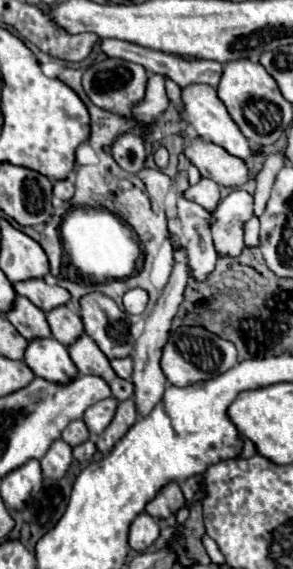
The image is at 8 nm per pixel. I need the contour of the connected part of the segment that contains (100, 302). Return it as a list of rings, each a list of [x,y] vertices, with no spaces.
[[[102,292],[80,298],[80,314],[86,334],[108,358],[124,358],[134,352],[134,336],[128,330],[126,312]]]

